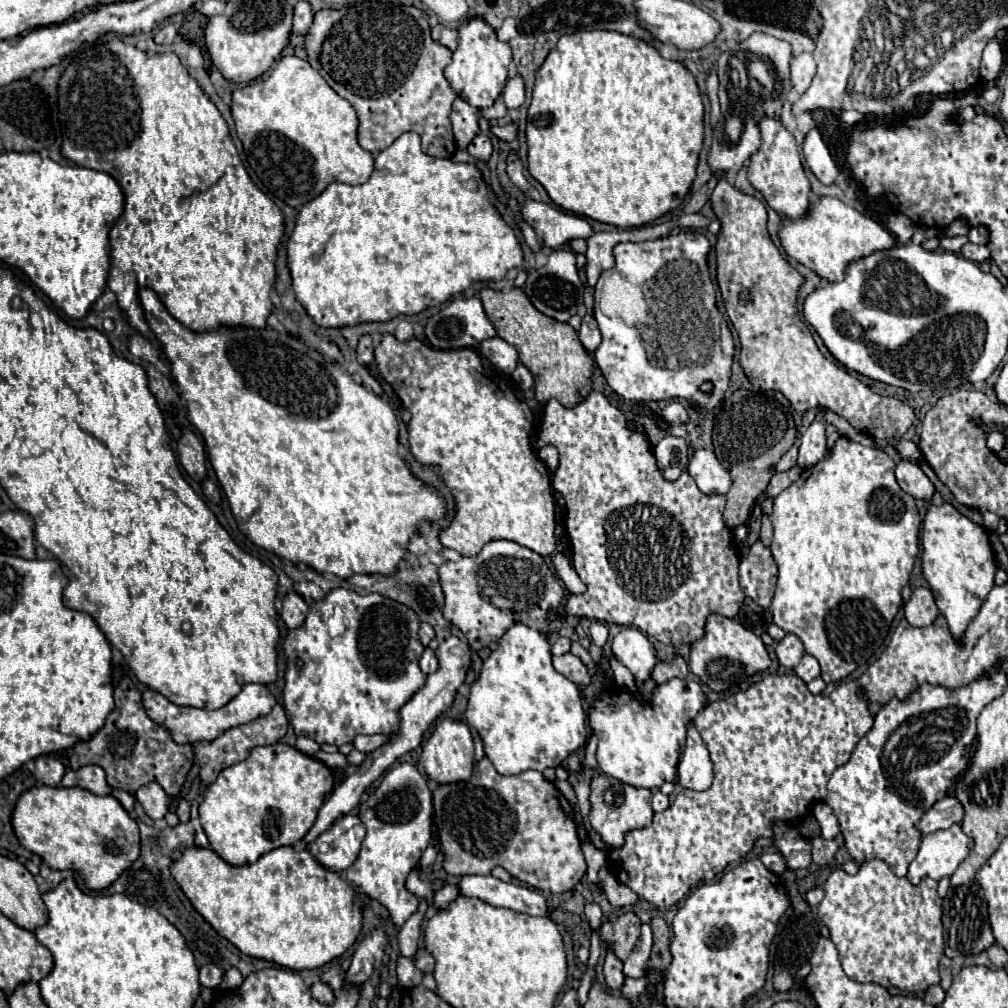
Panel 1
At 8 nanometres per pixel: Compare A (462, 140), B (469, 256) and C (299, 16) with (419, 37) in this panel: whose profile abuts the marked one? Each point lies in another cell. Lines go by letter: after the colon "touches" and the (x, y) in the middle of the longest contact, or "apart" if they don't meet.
A: touches (451, 123)
B: touches (421, 145)
C: touches (311, 24)

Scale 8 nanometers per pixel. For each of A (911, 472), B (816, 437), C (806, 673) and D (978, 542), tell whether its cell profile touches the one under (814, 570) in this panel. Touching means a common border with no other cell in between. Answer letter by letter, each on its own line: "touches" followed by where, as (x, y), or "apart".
A: touches (900, 486)
B: touches (814, 465)
C: touches (816, 660)
D: touches (920, 534)

